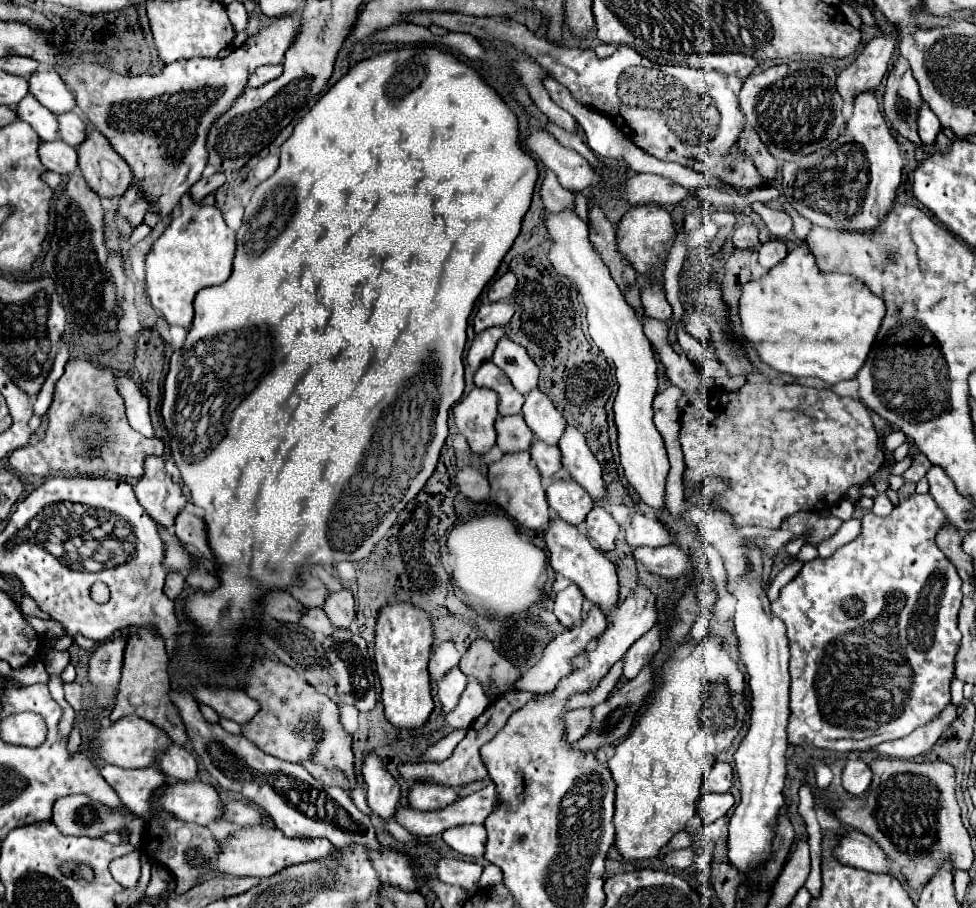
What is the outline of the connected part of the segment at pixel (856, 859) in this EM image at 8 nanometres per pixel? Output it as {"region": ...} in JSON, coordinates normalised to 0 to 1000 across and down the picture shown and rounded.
{"region":[[[881,915],[869,917],[857,935],[857,944],[861,944],[863,950],[869,950],[873,955],[881,955],[885,959],[893,961],[912,961],[912,948],[910,942],[893,922],[887,922]]]}

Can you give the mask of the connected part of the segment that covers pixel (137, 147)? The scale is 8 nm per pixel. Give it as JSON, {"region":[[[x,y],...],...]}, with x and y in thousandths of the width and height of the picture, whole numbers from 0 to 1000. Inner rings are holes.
{"region":[[[287,19],[283,28],[268,30],[256,45],[252,45],[248,52],[240,54],[234,63],[225,65],[184,65],[178,69],[172,69],[166,80],[162,83],[141,83],[141,85],[125,85],[109,74],[102,74],[98,69],[78,67],[70,80],[61,80],[70,94],[78,102],[78,113],[84,120],[86,129],[98,138],[98,142],[113,155],[115,164],[133,182],[137,197],[143,204],[145,217],[152,221],[152,226],[162,228],[164,241],[172,239],[184,224],[186,215],[207,195],[207,188],[211,184],[213,166],[209,164],[209,151],[213,146],[213,138],[238,116],[238,111],[250,100],[254,83],[268,74],[268,72],[283,72],[289,69],[291,58],[295,50],[299,50],[299,41],[303,39],[303,28],[307,28],[303,21]]]}

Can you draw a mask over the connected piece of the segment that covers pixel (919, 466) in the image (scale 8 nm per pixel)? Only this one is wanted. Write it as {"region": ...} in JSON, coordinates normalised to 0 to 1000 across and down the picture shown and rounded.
{"region":[[[939,499],[939,503],[936,503],[936,508],[934,508],[934,514],[928,517],[924,525],[926,525],[928,530],[932,530],[932,532],[941,532],[941,530],[951,521],[953,514],[955,514],[955,510],[951,508],[951,503],[945,501],[945,499]]]}

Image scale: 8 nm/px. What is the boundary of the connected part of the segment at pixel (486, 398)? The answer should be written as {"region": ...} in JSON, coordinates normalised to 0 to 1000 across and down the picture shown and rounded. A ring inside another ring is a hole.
{"region":[[[486,426],[465,448],[469,475],[480,483],[486,499],[500,499],[508,490],[506,464],[510,459],[510,435],[504,428]]]}

